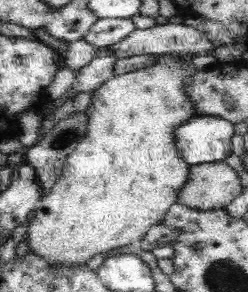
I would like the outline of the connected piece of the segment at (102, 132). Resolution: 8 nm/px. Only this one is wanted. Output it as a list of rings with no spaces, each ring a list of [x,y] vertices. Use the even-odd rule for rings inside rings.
[[[164,54],[163,60],[160,63],[124,74],[114,75],[112,78],[106,80],[106,82],[103,82],[102,86],[93,92],[86,108],[86,113],[88,113],[88,134],[68,154],[58,182],[54,184],[52,190],[47,195],[44,195],[40,199],[40,202],[35,206],[30,220],[26,224],[28,227],[27,240],[30,253],[48,261],[48,263],[52,264],[52,267],[55,265],[60,265],[60,267],[63,265],[64,267],[85,266],[94,256],[98,256],[98,254],[128,246],[135,241],[143,242],[148,230],[152,226],[164,221],[170,206],[177,203],[177,196],[181,186],[184,186],[189,178],[190,166],[184,162],[183,157],[179,155],[178,149],[175,147],[174,130],[178,128],[179,124],[186,122],[189,118],[196,115],[194,103],[191,101],[191,98],[187,97],[183,83],[186,81],[186,78],[196,74],[196,71],[200,71],[190,66],[193,56],[194,54]]]

